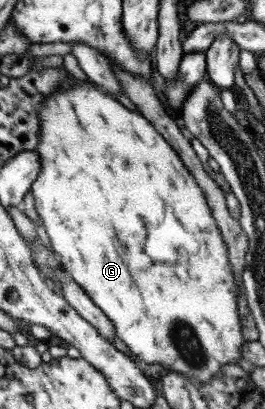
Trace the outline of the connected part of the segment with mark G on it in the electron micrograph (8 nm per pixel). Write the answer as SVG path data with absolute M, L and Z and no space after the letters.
M90 79L88 82L82 81L81 83L78 83L77 87L72 87L70 90L62 89L61 91L56 91L53 95L48 96L48 99L45 100L45 104L41 110L41 138L37 146L37 151L40 153L42 166L41 173L34 181L33 189L31 190L31 194L34 198L34 206L36 206L36 211L44 224L52 247L55 252L59 254L61 263L67 271L67 274L88 293L88 296L90 296L90 298L102 309L102 312L108 316L108 320L112 320L117 337L126 344L132 354L137 356L139 360L144 361L144 363L160 364L164 367L165 373L178 372L178 374L184 374L186 378L190 378L190 380L194 380L194 382L198 382L198 384L210 384L210 380L216 379L218 375L222 374L224 368L229 367L230 364L237 364L245 367L245 358L244 355L242 355L242 350L244 350L246 345L244 345L244 336L242 336L242 322L240 322L240 316L238 316L239 290L233 271L233 264L229 257L229 247L226 244L225 237L218 226L216 218L214 218L213 209L209 204L204 189L198 184L197 177L195 177L185 165L185 161L181 159L181 155L177 152L177 149L166 140L165 136L162 136L161 132L158 132L158 129L152 124L152 122L150 122L150 120L146 120L146 118L138 111L133 112L130 108L126 108L124 104L121 104L116 98L113 98L112 95L109 95L109 93L104 94L102 88L100 90L100 86L97 87Z

